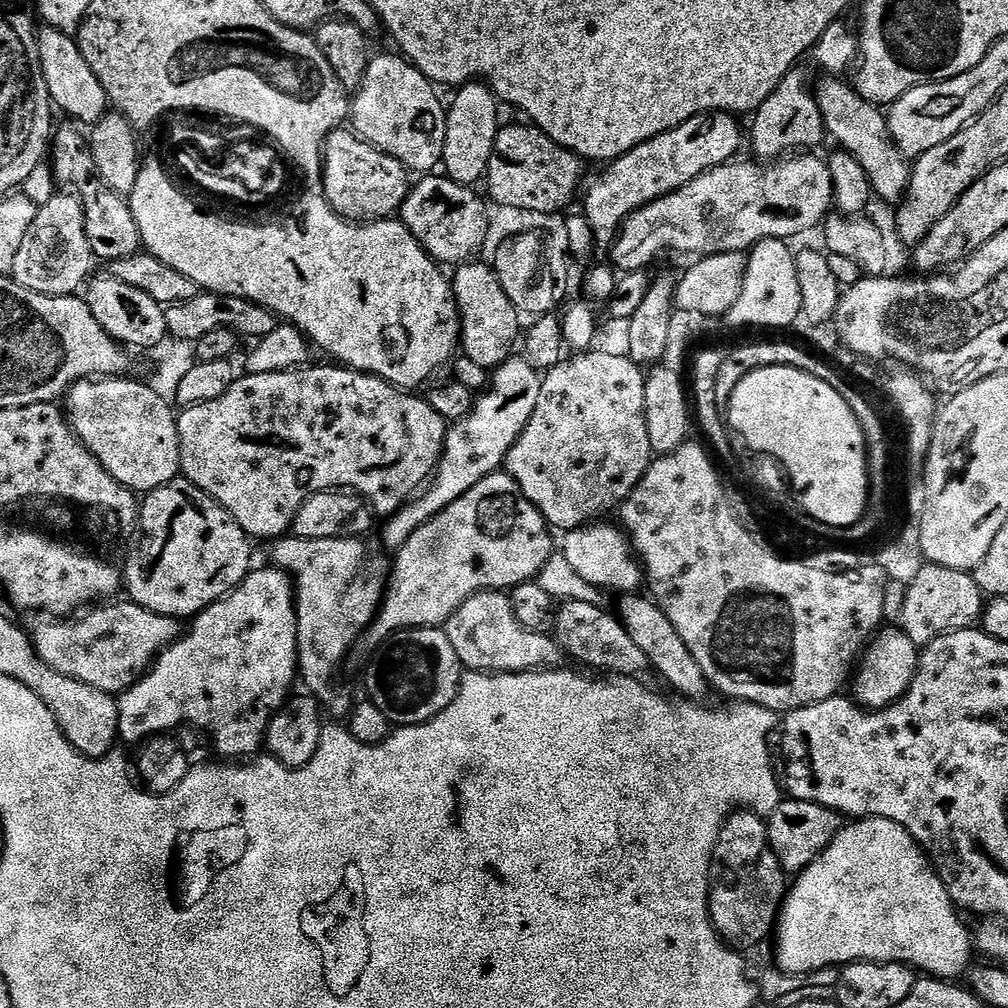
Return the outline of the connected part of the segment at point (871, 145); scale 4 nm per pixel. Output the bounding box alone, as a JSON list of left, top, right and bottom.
[814,74,910,201]

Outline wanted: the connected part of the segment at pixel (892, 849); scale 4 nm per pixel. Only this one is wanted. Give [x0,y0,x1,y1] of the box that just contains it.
[774,818,974,982]

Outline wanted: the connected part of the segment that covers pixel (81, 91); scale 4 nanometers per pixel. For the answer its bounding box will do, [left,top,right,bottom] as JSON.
[36,26,110,126]

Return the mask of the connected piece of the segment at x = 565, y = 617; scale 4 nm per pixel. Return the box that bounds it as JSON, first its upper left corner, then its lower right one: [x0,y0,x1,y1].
[554,601,650,677]

